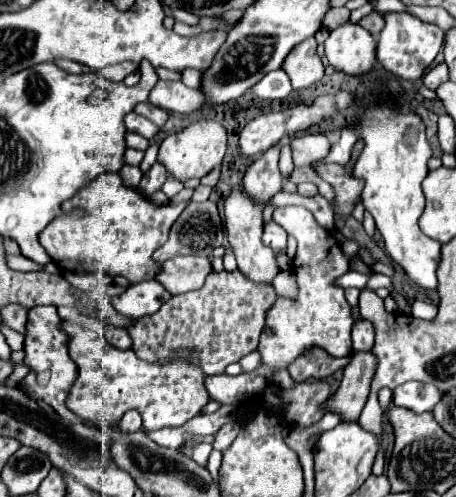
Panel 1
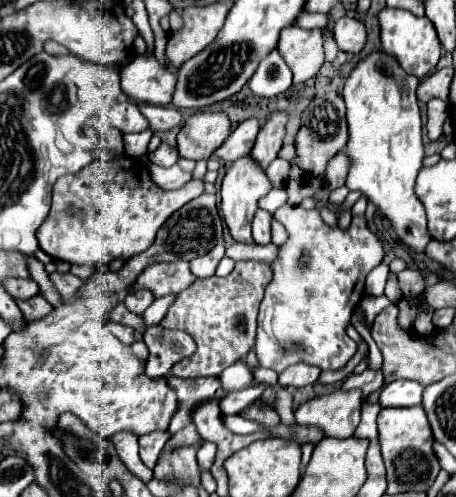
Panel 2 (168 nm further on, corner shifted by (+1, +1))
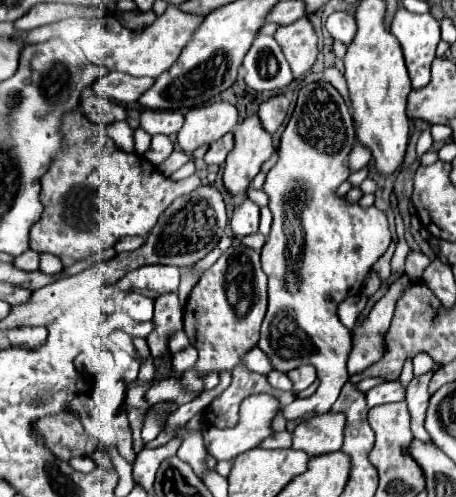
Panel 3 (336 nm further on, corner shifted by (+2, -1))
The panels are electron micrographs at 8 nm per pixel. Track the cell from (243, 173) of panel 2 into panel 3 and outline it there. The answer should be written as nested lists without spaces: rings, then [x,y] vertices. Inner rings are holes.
[[[258,114],[246,116],[234,130],[234,148],[224,164],[224,184],[232,196],[244,196],[264,160],[272,156],[272,138],[262,128]]]

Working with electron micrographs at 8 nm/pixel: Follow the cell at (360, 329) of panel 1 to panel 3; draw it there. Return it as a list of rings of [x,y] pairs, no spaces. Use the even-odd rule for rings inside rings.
[[[364,294],[346,298],[344,302],[338,304],[338,318],[340,318],[340,322],[342,322],[348,330],[352,330],[354,324],[356,324],[356,318],[358,318],[358,314],[364,310],[364,306],[366,306],[366,296],[364,296]]]

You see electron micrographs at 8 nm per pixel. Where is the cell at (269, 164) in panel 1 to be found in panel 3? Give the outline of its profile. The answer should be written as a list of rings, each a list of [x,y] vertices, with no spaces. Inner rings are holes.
[[[278,94],[278,96],[272,96],[268,100],[264,100],[258,108],[258,116],[262,120],[262,126],[274,134],[276,128],[284,122],[286,118],[286,112],[288,112],[288,98],[286,94]]]

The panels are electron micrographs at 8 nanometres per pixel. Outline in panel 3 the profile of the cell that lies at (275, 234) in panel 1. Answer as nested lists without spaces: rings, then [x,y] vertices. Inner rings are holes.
[[[246,198],[234,208],[230,226],[236,236],[248,236],[258,232],[258,220],[260,220],[260,208],[250,198]]]

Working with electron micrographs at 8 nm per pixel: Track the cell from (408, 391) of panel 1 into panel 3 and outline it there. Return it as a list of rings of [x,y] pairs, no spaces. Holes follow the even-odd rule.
[[[398,380],[396,382],[382,382],[366,392],[368,408],[388,404],[388,402],[398,402],[398,400],[404,400],[404,388],[400,386]]]

